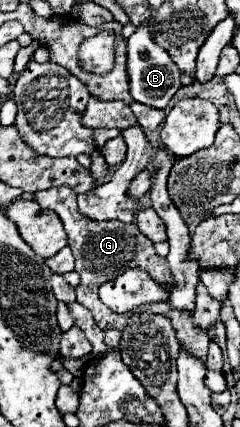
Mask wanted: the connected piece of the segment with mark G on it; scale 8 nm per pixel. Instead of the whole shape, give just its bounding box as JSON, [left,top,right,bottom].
[35,186,171,330]

